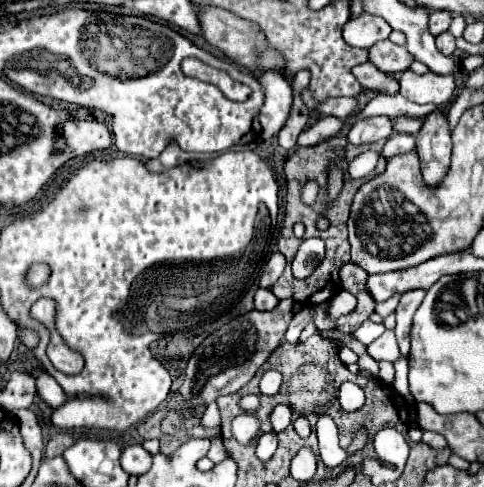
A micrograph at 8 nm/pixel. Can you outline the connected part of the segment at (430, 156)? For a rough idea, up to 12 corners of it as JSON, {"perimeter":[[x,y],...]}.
{"perimeter":[[430,113],[416,133],[422,177],[436,189],[450,169],[446,115]]}

